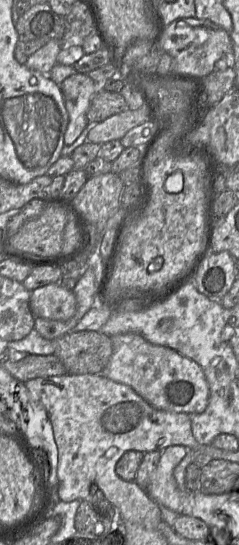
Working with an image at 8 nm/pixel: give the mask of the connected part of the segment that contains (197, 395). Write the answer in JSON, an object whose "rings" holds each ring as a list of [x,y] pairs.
{"rings":[[[137,333],[112,337],[113,353],[102,374],[108,379],[130,386],[156,409],[202,413],[209,400],[209,386],[202,368],[190,358],[165,346],[154,345]]]}

